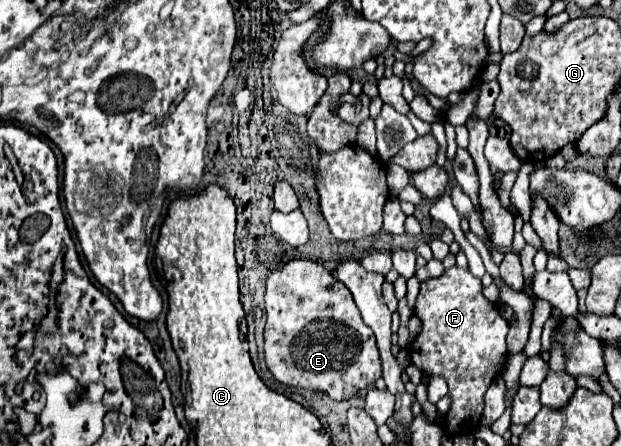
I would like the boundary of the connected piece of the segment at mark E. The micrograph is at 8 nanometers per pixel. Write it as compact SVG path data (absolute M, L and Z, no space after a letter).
M290 260L288 264L284 264L284 268L274 270L270 274L270 278L266 280L266 298L264 300L266 300L266 316L268 316L266 330L264 330L264 354L266 354L266 366L274 374L276 380L280 380L282 384L288 384L288 386L296 386L296 388L308 388L308 390L326 392L332 400L348 400L358 390L374 386L374 382L380 378L380 372L382 372L380 350L376 348L376 338L372 336L372 328L368 328L362 322L360 310L356 308L356 302L352 300L352 294L348 292L348 288L344 284L340 284L340 280L336 280L336 276L332 272L328 272L324 266L314 264L312 260Z

